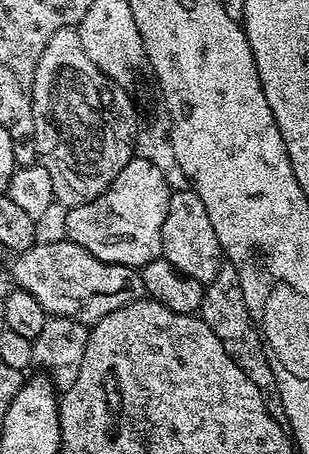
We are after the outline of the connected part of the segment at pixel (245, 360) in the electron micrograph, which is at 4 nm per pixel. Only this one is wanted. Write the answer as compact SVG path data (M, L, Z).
M223 264L220 272L216 272L216 280L205 283L200 316L204 324L208 324L212 332L216 332L220 344L224 344L224 352L232 356L232 360L245 372L248 380L252 380L256 388L270 392L266 394L266 406L270 410L270 415L279 420L285 419L286 413L280 396L274 392L276 391L276 376L266 358L266 347L262 341L262 335L258 332L254 316L248 312L248 304L244 304L244 292L240 292L240 276L234 266Z

